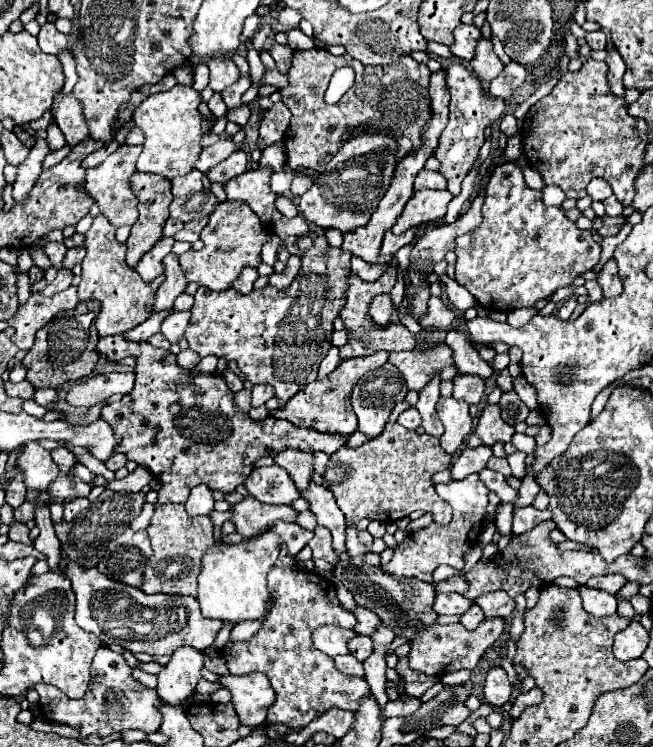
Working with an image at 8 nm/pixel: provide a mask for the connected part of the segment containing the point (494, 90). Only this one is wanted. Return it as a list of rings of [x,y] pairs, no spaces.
[[[510,62],[504,72],[500,72],[500,76],[496,76],[488,86],[488,92],[492,96],[500,96],[500,98],[510,98],[512,92],[524,84],[524,78],[526,78],[526,68],[518,62]]]

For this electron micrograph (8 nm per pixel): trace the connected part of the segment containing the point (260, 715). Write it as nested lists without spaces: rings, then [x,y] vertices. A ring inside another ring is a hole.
[[[264,674],[220,676],[220,686],[232,692],[232,704],[240,724],[256,728],[266,720],[266,708],[274,702],[274,690]]]

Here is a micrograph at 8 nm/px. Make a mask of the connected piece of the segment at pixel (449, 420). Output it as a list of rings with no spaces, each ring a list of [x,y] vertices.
[[[442,396],[436,402],[436,410],[446,428],[446,432],[440,436],[440,444],[448,454],[456,454],[464,446],[466,436],[472,432],[472,418],[468,414],[468,404],[452,396]]]

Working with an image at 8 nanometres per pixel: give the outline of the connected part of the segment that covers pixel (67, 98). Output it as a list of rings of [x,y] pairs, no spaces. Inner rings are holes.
[[[54,94],[54,104],[52,104],[52,114],[54,122],[60,126],[60,130],[66,136],[66,142],[70,146],[82,142],[88,136],[86,128],[86,118],[82,114],[82,104],[74,98],[74,94]]]

